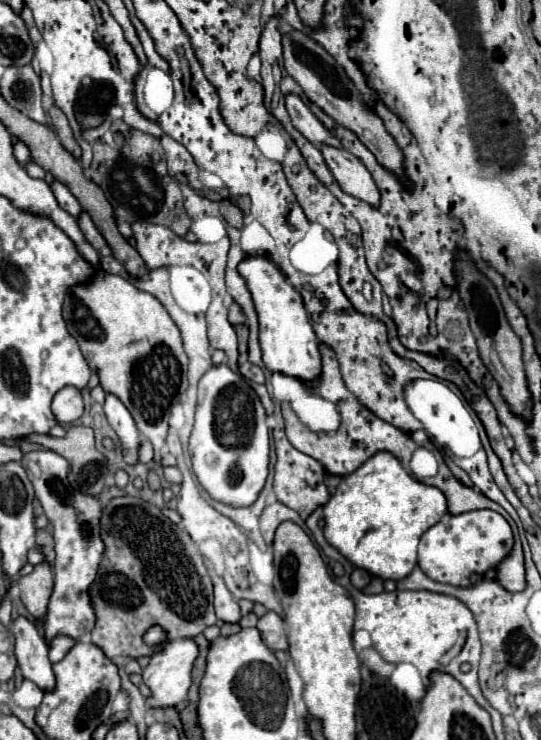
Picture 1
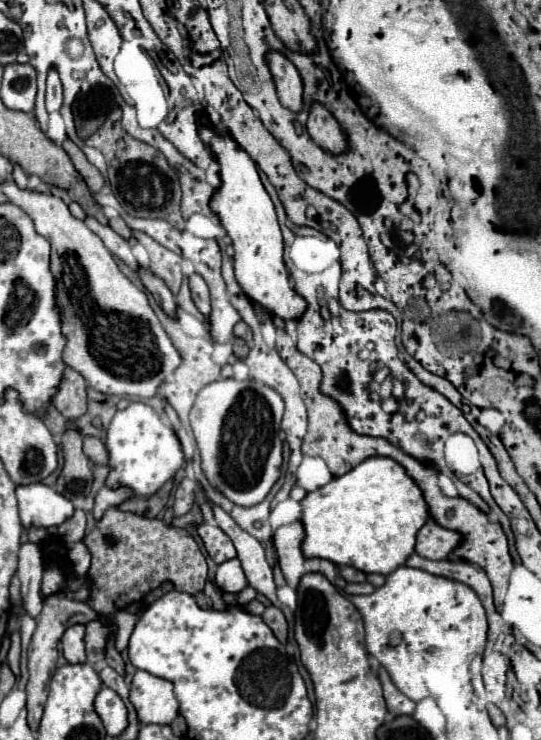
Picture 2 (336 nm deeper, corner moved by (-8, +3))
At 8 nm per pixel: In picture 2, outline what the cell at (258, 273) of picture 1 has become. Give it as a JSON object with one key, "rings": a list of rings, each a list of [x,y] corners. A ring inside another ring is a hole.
{"rings":[[[201,126],[199,134],[201,134],[201,140],[213,150],[221,166],[223,184],[213,194],[211,208],[213,212],[217,212],[223,228],[227,230],[231,238],[231,244],[235,250],[233,254],[235,278],[239,286],[249,296],[249,300],[259,304],[267,314],[281,320],[299,320],[307,310],[307,302],[291,286],[289,272],[285,268],[284,242],[279,222],[277,222],[275,206],[259,178],[257,164],[249,158],[249,154],[239,150],[233,138],[221,136],[213,126]]]}

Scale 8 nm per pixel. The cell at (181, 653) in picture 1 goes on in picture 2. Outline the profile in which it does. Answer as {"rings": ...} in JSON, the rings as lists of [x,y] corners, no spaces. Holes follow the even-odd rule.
{"rings":[[[137,670],[131,682],[131,696],[141,724],[171,724],[179,716],[173,684],[145,670]]]}

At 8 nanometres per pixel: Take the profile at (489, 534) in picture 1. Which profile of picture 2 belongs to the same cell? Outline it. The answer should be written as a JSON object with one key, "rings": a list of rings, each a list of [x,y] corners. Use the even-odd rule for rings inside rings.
{"rings":[[[427,520],[427,524],[417,534],[415,552],[429,560],[447,560],[451,552],[461,546],[463,534],[457,530],[449,530],[439,526],[435,520]]]}

